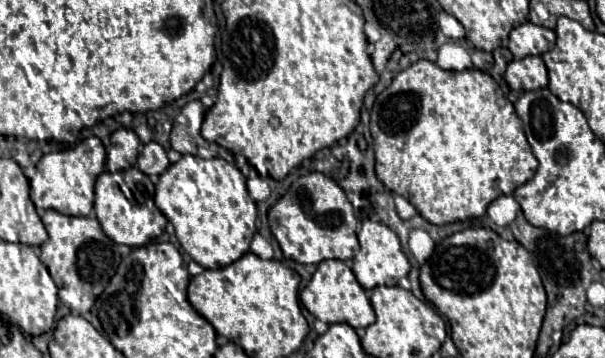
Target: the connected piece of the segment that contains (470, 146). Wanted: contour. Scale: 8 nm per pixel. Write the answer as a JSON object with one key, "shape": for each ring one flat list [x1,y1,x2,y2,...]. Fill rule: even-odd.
{"shape":[[425,59,413,63,377,95,371,109,371,135,377,159,377,179,389,191,413,203,419,215,433,225,483,217,491,201,499,195,511,195,519,185,531,181,539,167,515,107,493,77,475,67,457,73,445,71]]}

